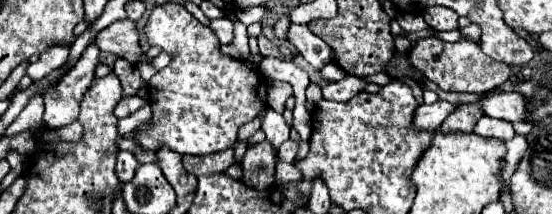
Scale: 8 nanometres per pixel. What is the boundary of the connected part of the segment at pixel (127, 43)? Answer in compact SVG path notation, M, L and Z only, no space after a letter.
M129 19L115 21L103 31L99 31L95 37L95 45L99 45L101 51L115 53L117 57L127 59L129 63L147 61L143 57L143 51L139 49L139 35L135 23L131 23Z

